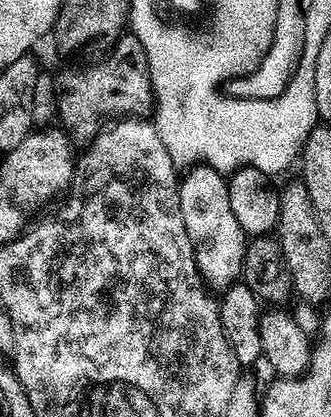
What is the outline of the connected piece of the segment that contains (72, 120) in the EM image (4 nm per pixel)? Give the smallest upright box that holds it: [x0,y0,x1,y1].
[56,31,155,142]

